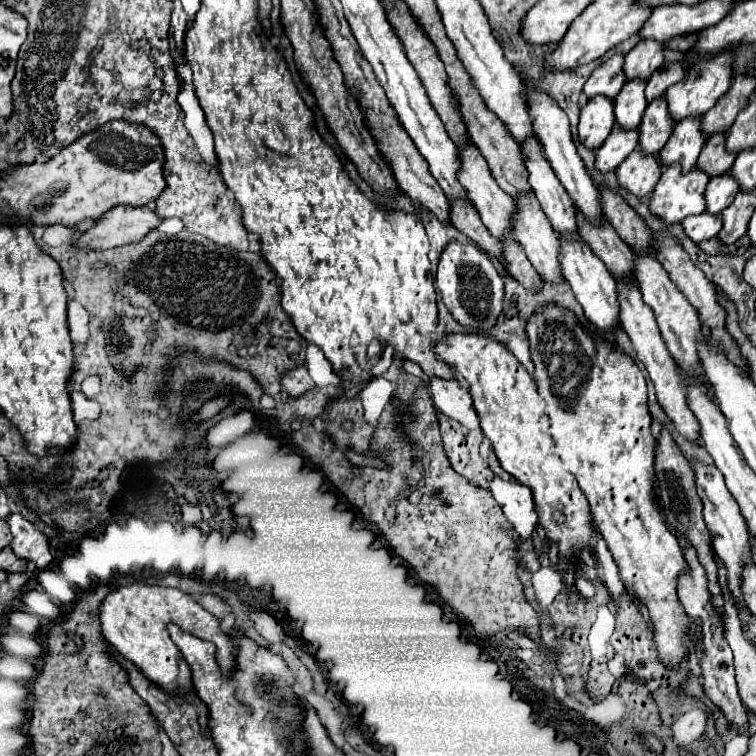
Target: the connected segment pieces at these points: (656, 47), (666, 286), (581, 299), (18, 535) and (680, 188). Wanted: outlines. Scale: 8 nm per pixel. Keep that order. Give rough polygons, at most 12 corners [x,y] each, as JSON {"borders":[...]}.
{"borders":[[[642,41],[624,57],[626,81],[662,67],[662,45]],[[654,257],[634,267],[678,365],[698,365],[698,313]],[[576,235],[560,243],[562,275],[586,319],[620,327],[618,285]],[[20,513],[6,517],[16,557],[44,569],[48,537]],[[670,165],[650,213],[668,225],[704,213],[708,175]]]}

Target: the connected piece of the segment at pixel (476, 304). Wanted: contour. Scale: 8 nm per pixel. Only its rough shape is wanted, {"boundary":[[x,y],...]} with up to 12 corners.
{"boundary":[[452,241],[436,287],[452,317],[488,333],[504,281],[476,245]]}

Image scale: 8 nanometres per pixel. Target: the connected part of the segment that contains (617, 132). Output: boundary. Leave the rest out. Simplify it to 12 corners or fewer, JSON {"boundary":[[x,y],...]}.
{"boundary":[[614,127],[596,169],[614,171],[638,145],[638,129]]}

